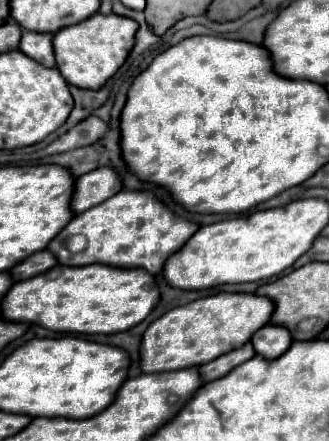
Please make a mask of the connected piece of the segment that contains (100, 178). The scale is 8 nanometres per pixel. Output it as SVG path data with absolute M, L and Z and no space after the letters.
M110 167L94 169L94 171L76 179L70 207L72 207L74 215L80 215L86 209L110 199L120 189L122 189L122 183L114 169L110 169Z

